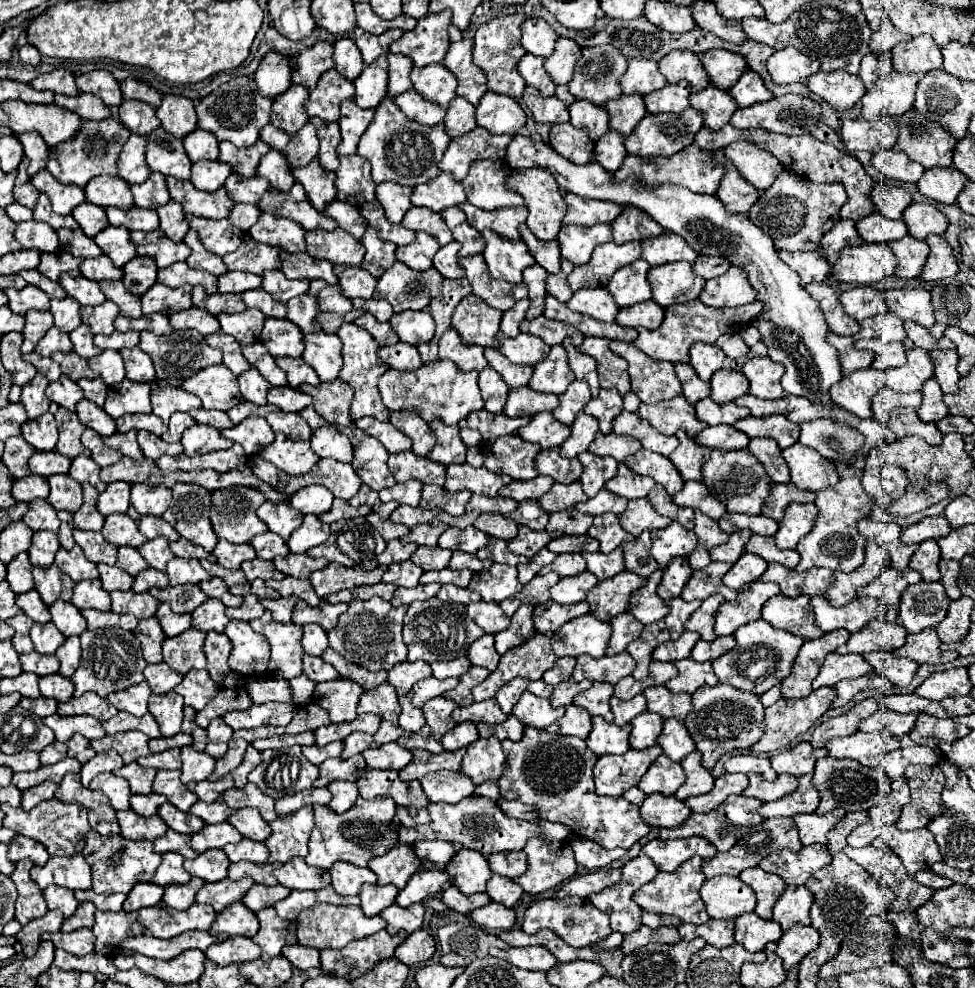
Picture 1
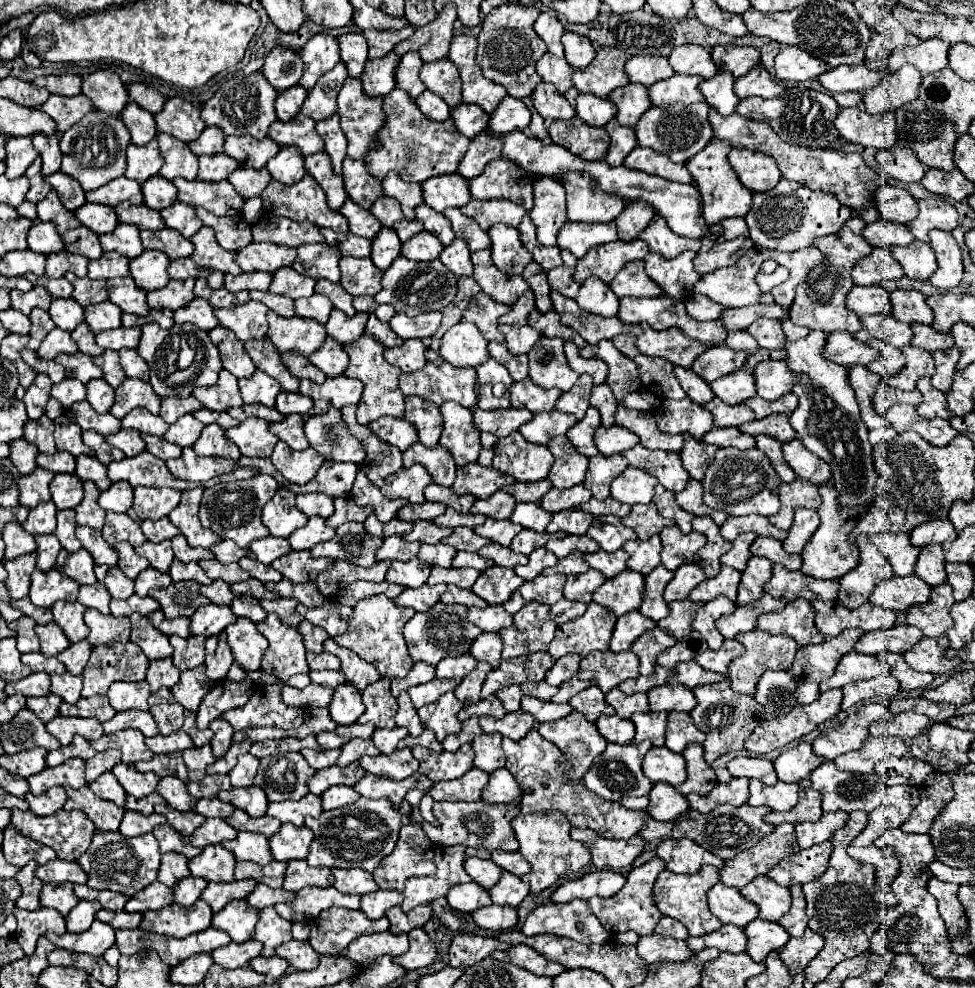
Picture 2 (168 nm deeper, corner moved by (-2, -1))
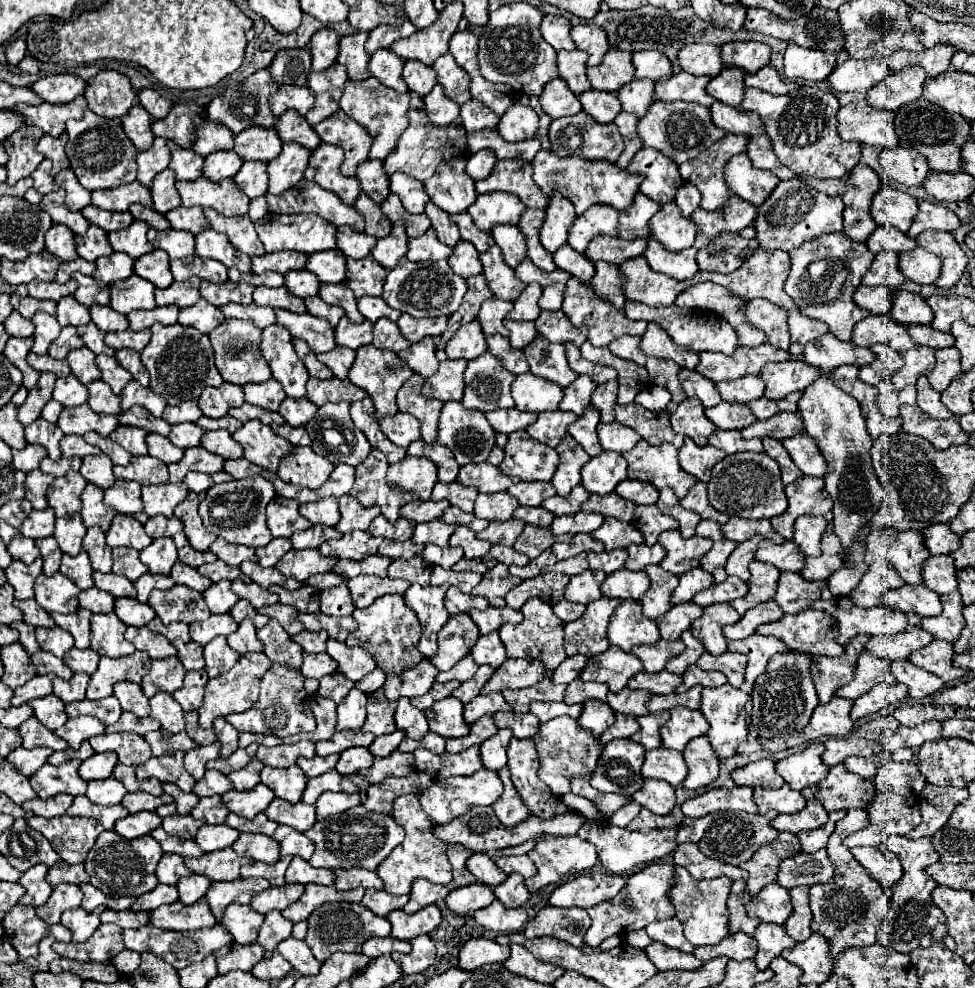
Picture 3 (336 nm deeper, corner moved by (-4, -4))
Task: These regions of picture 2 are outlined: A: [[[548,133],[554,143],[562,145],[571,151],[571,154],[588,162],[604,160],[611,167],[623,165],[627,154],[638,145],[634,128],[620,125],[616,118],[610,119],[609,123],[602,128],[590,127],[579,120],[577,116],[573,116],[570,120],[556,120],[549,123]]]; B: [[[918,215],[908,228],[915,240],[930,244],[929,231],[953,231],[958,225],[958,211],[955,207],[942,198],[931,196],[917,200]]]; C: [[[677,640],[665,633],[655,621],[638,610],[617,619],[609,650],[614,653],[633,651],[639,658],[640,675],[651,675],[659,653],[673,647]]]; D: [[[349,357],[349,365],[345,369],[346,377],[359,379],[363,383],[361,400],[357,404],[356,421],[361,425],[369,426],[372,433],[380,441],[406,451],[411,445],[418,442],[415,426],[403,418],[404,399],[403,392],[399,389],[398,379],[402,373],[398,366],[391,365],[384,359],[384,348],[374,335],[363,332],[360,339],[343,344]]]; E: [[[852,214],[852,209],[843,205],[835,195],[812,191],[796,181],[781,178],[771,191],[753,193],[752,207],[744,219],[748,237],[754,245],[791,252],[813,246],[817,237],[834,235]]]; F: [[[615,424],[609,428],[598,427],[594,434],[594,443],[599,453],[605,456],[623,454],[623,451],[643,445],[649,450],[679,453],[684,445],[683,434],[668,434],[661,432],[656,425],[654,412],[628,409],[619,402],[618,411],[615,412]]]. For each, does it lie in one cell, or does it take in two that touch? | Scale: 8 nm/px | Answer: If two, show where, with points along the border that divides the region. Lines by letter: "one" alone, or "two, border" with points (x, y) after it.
A: two, border (604, 127), (604, 131), (609, 137), (609, 145), (603, 157), (604, 159)
B: one
C: two, border (656, 626), (645, 631), (629, 647), (630, 650)
D: two, border (401, 418), (388, 415), (380, 416), (367, 425)
E: one
F: two, border (616, 425), (628, 428), (639, 439), (640, 443)

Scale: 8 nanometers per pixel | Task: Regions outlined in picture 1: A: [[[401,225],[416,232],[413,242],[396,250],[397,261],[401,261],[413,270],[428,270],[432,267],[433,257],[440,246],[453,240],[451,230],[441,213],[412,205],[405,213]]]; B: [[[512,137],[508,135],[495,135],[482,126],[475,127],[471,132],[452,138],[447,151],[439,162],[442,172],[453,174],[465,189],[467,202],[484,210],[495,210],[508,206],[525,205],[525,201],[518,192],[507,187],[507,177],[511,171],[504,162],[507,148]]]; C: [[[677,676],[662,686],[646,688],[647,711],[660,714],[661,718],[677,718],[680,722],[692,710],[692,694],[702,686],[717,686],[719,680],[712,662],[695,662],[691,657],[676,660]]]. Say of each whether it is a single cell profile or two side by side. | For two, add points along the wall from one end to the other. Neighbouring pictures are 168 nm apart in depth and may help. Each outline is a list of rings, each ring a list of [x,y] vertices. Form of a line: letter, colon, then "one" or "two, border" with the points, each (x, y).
A: two, border (416, 233), (419, 230), (426, 231), (440, 245)
B: two, border (503, 161), (477, 159), (471, 164), (461, 182)
C: two, border (664, 684), (670, 691), (685, 691), (691, 695)

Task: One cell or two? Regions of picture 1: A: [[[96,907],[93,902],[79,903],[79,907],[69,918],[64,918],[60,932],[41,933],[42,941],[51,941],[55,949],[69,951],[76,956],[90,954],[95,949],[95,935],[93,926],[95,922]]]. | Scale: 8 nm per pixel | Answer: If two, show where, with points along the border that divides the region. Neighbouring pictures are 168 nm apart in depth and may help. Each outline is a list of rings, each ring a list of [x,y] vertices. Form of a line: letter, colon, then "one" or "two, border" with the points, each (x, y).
A: two, border (91, 929), (79, 927), (68, 932), (61, 931)

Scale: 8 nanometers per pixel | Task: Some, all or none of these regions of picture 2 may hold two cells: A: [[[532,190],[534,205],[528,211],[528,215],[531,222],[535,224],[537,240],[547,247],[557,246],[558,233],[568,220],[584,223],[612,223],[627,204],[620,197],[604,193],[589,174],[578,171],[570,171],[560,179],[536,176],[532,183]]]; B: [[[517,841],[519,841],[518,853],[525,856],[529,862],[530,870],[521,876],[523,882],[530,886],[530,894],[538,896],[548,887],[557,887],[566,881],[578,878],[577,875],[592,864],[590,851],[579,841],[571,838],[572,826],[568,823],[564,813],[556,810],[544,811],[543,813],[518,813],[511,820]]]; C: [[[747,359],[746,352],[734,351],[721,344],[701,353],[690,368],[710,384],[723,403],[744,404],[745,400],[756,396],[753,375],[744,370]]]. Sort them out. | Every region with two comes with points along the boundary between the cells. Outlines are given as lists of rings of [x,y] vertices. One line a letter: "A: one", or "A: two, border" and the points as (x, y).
A: two, border (559, 179), (565, 192), (565, 212), (568, 219)
B: one
C: two, border (743, 368), (731, 371), (710, 384)

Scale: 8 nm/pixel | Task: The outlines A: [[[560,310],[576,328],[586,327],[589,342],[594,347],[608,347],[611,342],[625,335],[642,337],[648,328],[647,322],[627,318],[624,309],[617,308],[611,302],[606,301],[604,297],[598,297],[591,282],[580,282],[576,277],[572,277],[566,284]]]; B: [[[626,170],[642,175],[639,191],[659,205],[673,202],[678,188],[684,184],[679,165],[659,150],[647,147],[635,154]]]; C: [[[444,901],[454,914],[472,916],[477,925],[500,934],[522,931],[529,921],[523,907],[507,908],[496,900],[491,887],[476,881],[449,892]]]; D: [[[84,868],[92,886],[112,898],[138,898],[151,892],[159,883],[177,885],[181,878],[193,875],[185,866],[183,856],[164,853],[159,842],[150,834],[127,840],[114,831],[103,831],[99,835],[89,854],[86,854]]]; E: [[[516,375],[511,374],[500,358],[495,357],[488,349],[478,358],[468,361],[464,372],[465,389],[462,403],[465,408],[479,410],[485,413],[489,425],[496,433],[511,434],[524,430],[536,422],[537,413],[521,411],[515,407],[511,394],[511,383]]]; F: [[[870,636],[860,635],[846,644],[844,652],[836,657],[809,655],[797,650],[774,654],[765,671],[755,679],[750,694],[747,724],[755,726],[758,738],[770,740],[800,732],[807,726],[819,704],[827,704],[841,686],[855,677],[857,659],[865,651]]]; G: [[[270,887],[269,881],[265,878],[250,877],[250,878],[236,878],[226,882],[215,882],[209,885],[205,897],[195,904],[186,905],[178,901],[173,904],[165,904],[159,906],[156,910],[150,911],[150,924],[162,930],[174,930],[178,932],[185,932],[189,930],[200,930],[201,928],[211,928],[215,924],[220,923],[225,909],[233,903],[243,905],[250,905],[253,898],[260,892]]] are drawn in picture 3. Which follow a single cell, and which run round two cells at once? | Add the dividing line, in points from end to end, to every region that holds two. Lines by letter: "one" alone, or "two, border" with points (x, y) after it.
A: one
B: one
C: two, border (495, 899), (487, 906), (477, 909), (472, 915)
D: two, border (163, 852), (155, 868), (155, 875), (160, 882)
E: two, border (514, 407), (492, 409), (485, 413)
F: two, border (813, 655), (810, 673), (819, 703)
G: two, border (205, 897), (204, 900), (210, 912), (218, 922)

